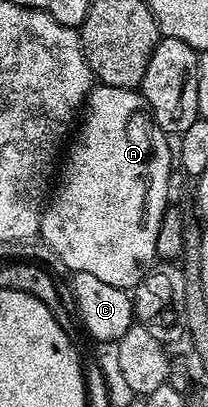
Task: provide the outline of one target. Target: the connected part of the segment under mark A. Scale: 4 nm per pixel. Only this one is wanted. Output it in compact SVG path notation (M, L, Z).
M93 86L82 108L79 127L75 132L76 140L74 135L67 144L54 194L44 208L39 238L44 239L45 245L69 272L90 273L110 285L131 289L157 262L158 225L162 225L162 217L170 206L168 182L174 174L167 137L152 120L143 95L130 87Z

